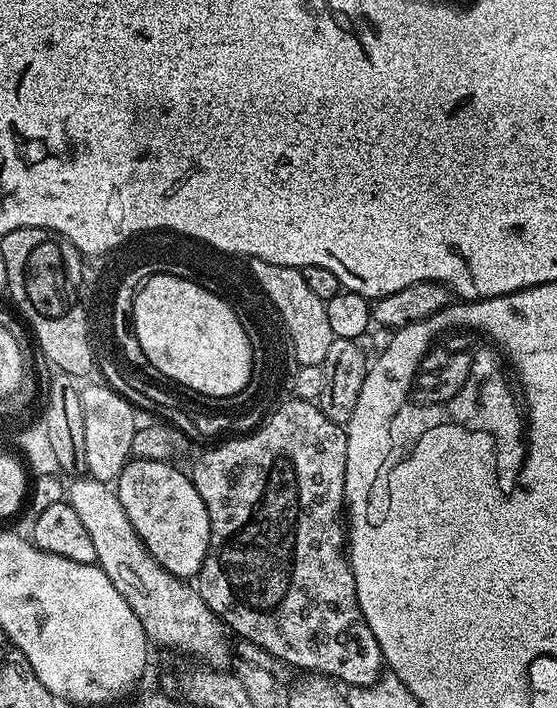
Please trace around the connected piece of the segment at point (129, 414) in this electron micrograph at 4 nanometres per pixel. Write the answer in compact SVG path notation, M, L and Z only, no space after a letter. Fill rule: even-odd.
M107 383L88 384L79 389L82 410L82 431L86 433L86 462L84 468L93 480L111 485L120 479L131 457L134 434L138 427L137 409ZM136 411L136 412L135 412Z

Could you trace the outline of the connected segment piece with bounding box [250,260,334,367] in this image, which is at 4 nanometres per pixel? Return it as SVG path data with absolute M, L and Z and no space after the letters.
M252 260L250 276L281 315L281 322L288 331L288 338L294 348L299 367L323 365L326 350L330 350L330 342L334 337L330 330L330 322L326 319L326 301L315 296L306 287L303 271L290 266L274 266L270 262Z

